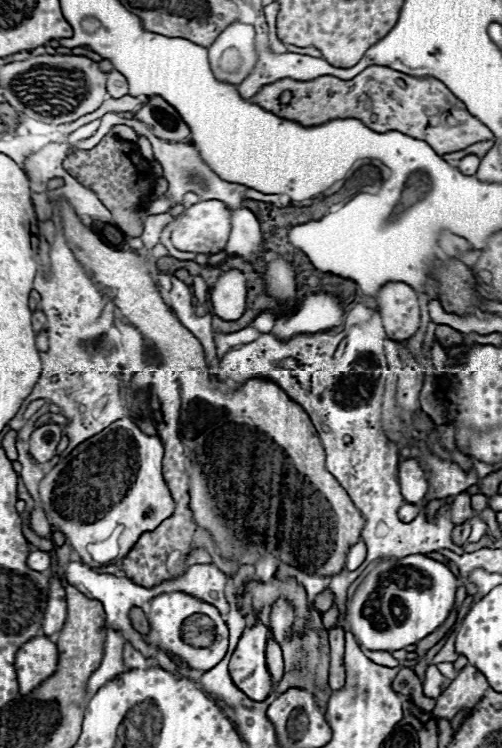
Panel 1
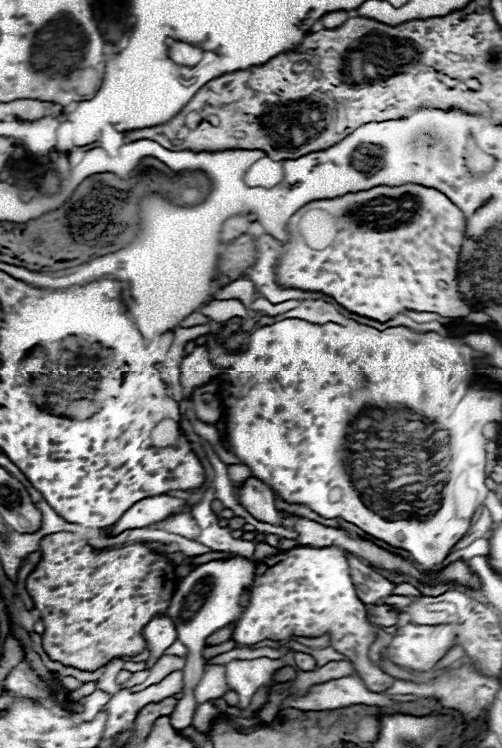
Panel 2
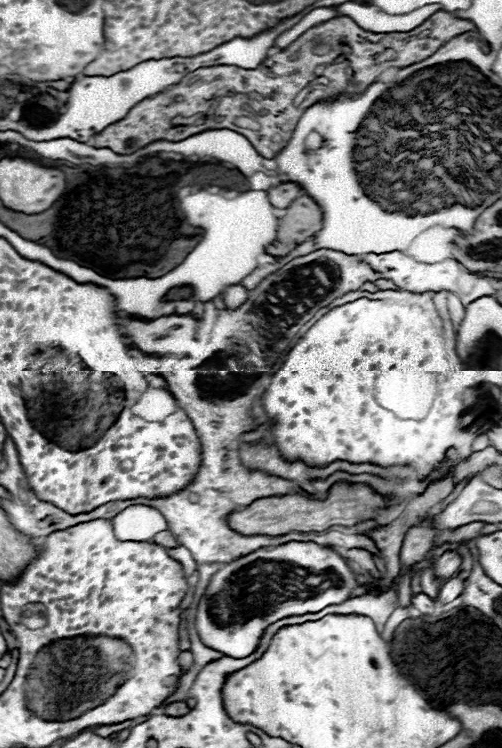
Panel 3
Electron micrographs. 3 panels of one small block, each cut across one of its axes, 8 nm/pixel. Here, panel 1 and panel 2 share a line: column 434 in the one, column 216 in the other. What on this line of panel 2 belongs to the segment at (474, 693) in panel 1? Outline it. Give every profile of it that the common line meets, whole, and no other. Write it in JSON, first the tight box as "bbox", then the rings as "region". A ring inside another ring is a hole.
{"bbox":[194,700,220,732],"region":[[[206,700],[202,704],[198,704],[196,712],[194,712],[194,728],[198,732],[208,732],[210,730],[210,724],[212,720],[220,714],[220,710],[214,706],[214,700]]]}

